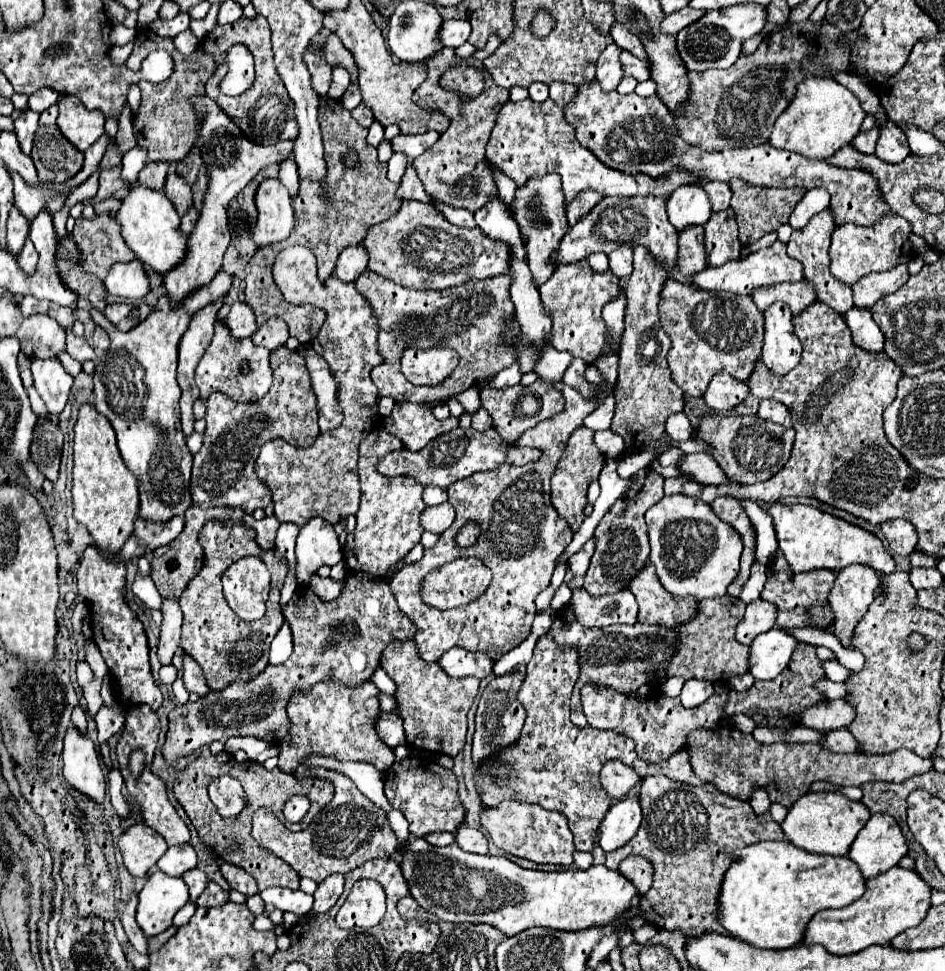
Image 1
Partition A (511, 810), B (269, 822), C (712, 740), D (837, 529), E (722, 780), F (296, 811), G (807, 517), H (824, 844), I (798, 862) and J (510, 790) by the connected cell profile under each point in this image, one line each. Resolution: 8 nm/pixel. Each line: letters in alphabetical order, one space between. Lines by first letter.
A
B
C E
D G
F
H
I
J

